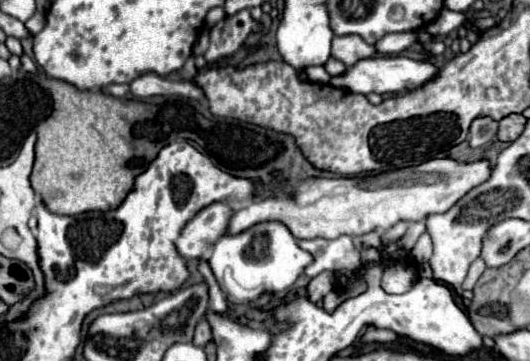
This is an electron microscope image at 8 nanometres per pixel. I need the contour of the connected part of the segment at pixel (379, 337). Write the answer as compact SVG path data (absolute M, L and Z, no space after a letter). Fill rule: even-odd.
M366 327L366 333L360 337L362 345L368 343L394 343L398 341L398 333L388 331L388 329L378 329L378 327Z

